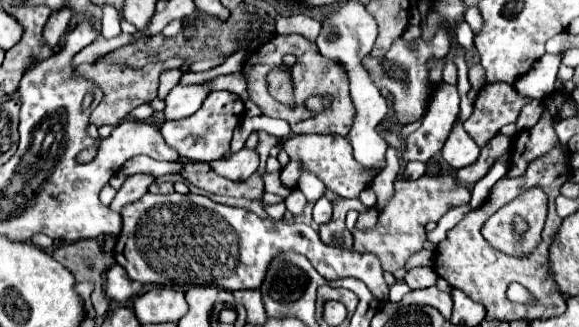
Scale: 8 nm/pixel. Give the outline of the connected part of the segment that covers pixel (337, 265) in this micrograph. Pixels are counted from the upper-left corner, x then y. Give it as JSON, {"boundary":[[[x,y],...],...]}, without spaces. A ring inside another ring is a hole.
{"boundary":[[[145,193],[139,201],[125,205],[121,217],[123,229],[113,247],[113,255],[129,277],[141,283],[181,289],[185,285],[221,285],[227,291],[259,289],[271,259],[283,251],[297,251],[305,255],[327,281],[355,277],[361,279],[379,301],[389,299],[389,285],[383,279],[377,255],[359,255],[353,249],[325,245],[319,233],[305,223],[275,223],[251,211],[219,205],[205,195],[193,193]],[[231,227],[233,245],[237,247],[235,253],[231,253]]]}

